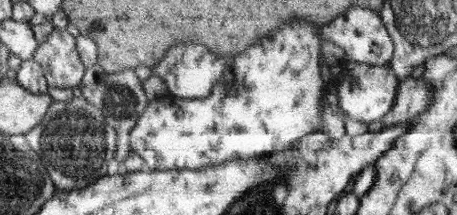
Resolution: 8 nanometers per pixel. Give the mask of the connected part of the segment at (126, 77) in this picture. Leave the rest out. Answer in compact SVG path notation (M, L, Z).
M99 62L91 69L87 69L87 75L81 85L84 97L93 105L99 106L106 115L107 121L117 130L118 140L116 157L119 163L125 163L127 157L135 154L131 145L130 135L137 123L137 120L143 115L143 112L150 104L149 97L143 89L141 79L135 75L133 69L124 69L123 71L108 72Z

